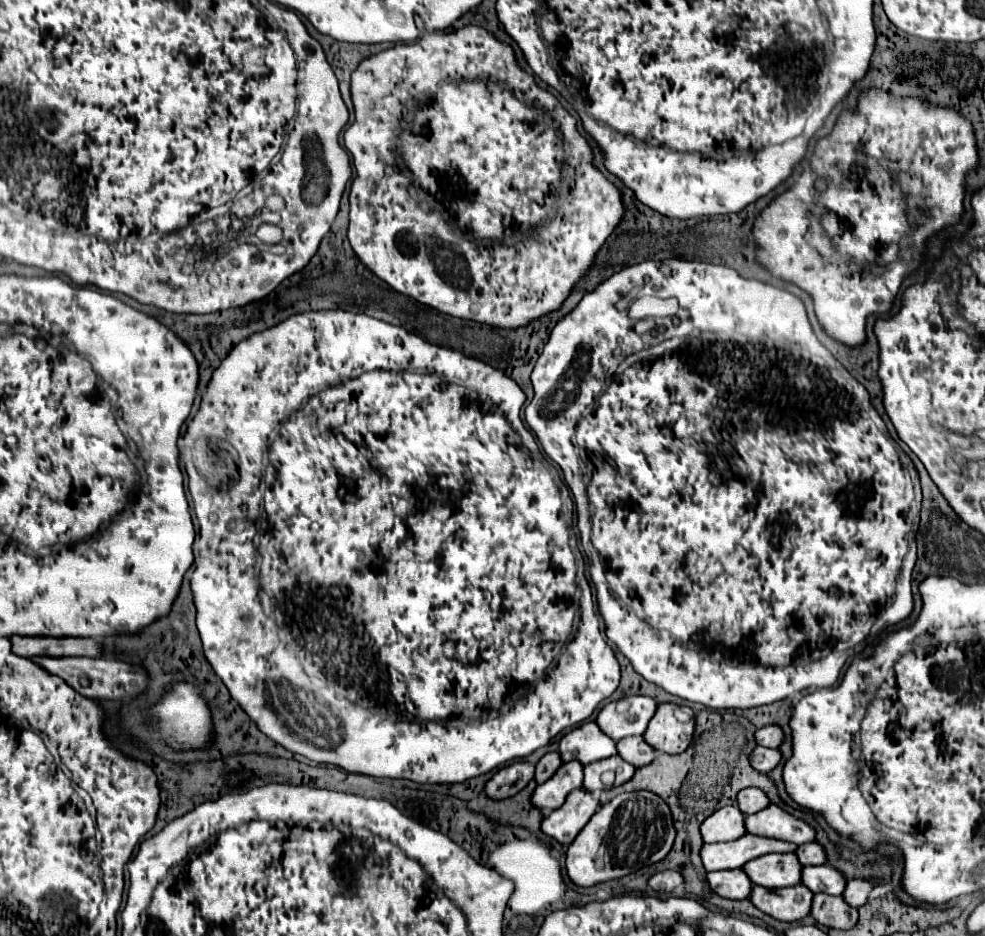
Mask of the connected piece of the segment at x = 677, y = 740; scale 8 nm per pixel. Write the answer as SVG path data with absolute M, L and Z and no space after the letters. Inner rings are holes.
M663 703L657 707L655 717L649 721L645 731L645 741L657 751L683 753L695 733L695 715L689 707L679 707L675 703Z

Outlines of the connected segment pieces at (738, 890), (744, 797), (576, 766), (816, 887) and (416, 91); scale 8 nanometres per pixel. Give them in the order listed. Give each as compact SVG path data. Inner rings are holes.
M725 869L725 871L713 871L707 873L709 885L713 885L713 891L727 899L747 899L753 883L749 881L747 873L743 869Z
M749 787L749 789L739 791L737 801L739 801L739 809L745 815L751 815L751 813L757 813L757 811L769 807L769 797L765 795L765 791L761 791L757 787Z
M569 761L563 763L549 781L537 785L531 801L539 809L557 809L563 805L563 799L581 785L583 785L583 765L579 761Z
M817 865L803 869L803 883L813 893L829 893L829 895L843 895L847 879L845 875L831 867L831 865Z
M467 25L459 31L453 33L425 33L419 41L415 43L405 43L405 45L395 45L383 53L371 55L365 59L357 71L351 75L351 97L353 97L353 107L355 107L355 123L345 131L345 147L353 155L353 165L357 177L353 179L351 185L351 211L349 211L349 241L357 257L385 283L389 283L395 291L409 295L417 299L423 305L429 305L445 315L461 317L461 319L473 319L479 323L495 325L495 327L523 327L551 311L557 311L563 301L569 297L569 291L581 275L587 273L589 263L593 263L595 251L605 243L609 233L617 227L623 215L623 205L621 205L621 195L617 187L613 187L593 165L591 165L591 147L585 141L583 135L575 129L575 119L559 105L559 101L539 89L535 85L533 75L523 71L513 55L513 49L505 43L499 43L491 33L487 33L481 27ZM397 141L403 141L401 153L405 159L407 167L401 171L399 161L397 161ZM565 169L573 171L573 181L569 185L569 191L565 199L559 203L551 195L551 185L559 181L561 173ZM505 235L513 235L515 243L507 245Z

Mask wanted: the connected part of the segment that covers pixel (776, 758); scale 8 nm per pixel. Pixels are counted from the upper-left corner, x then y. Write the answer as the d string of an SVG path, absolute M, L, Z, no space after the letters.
M757 747L749 759L751 759L751 765L753 765L757 771L761 771L761 773L767 775L769 771L773 771L773 769L779 765L781 757L783 757L783 755L781 755L779 749Z

